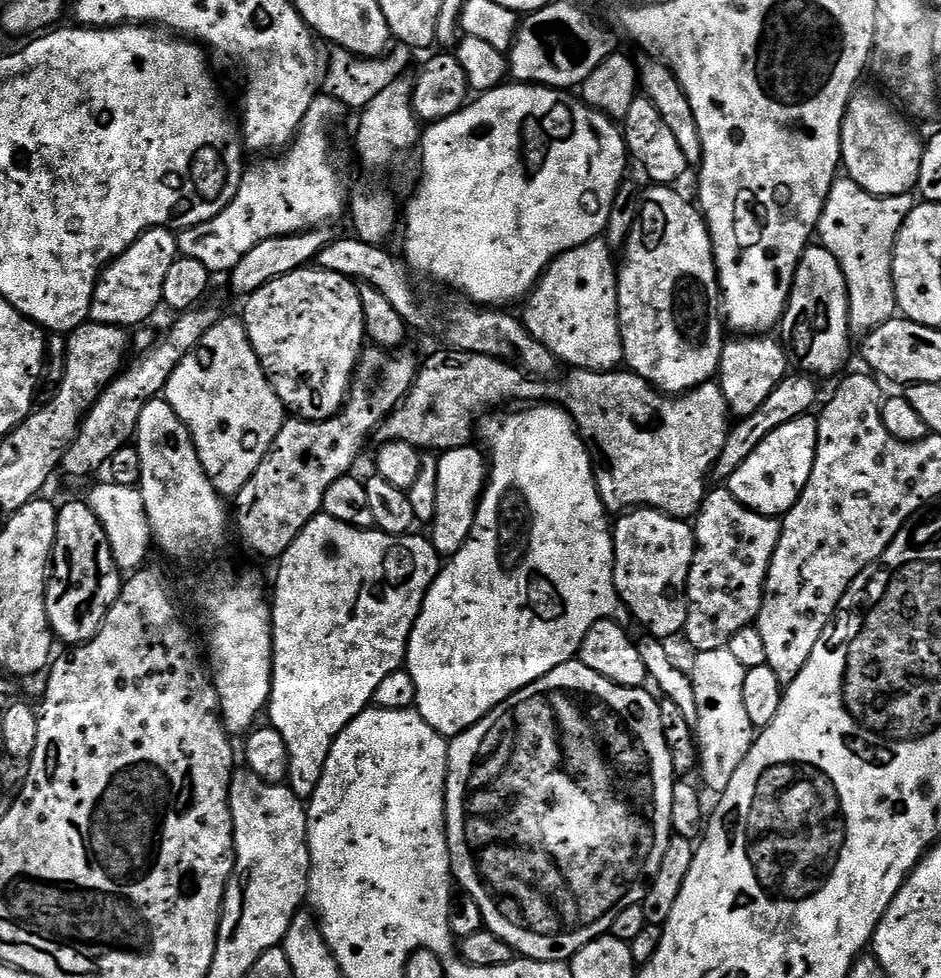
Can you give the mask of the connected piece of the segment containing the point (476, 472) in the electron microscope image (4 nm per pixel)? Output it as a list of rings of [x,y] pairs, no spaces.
[[[476,446],[452,448],[448,452],[439,453],[436,460],[436,506],[431,513],[430,539],[432,547],[441,557],[452,557],[472,533],[476,509],[480,506],[480,497],[484,495],[484,485],[490,471],[485,453],[481,452]]]

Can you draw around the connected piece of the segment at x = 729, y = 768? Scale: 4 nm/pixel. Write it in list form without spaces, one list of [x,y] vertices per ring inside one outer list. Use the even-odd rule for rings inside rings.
[[[725,646],[718,650],[696,652],[693,655],[690,675],[694,686],[694,702],[698,706],[698,718],[694,735],[698,749],[698,776],[713,794],[719,794],[730,786],[734,770],[742,766],[746,754],[752,749],[758,732],[752,727],[746,706],[742,703],[742,682],[746,682],[746,669],[737,662],[734,654]]]

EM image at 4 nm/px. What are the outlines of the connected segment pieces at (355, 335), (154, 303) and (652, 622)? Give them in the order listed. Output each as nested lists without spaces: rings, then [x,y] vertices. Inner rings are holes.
[[[309,266],[279,276],[251,293],[247,300],[248,305],[242,313],[244,329],[248,331],[258,363],[285,409],[293,417],[302,420],[329,420],[335,416],[344,403],[344,397],[348,395],[352,372],[366,344],[362,298],[357,281]]]
[[[152,228],[136,239],[128,249],[112,261],[96,281],[90,320],[94,324],[109,324],[125,330],[144,326],[163,305],[162,286],[170,266],[178,259],[177,233],[167,228]],[[135,324],[140,324],[136,325]]]
[[[636,508],[613,525],[612,545],[615,550],[615,588],[623,603],[639,622],[658,638],[679,635],[685,626],[688,613],[687,582],[689,568],[696,549],[696,534],[687,519],[667,516],[656,509]]]

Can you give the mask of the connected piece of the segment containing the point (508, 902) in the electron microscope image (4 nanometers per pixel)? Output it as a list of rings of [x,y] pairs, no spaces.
[[[573,658],[550,670],[550,674],[538,678],[521,692],[515,692],[509,700],[502,702],[474,726],[451,737],[448,746],[448,781],[444,791],[444,823],[448,826],[452,875],[455,883],[470,893],[474,902],[478,902],[484,928],[511,946],[521,957],[529,960],[571,961],[573,954],[582,950],[582,946],[597,940],[599,936],[609,935],[614,918],[618,918],[626,906],[644,903],[648,886],[654,874],[658,874],[658,866],[662,866],[666,846],[674,834],[670,822],[670,805],[674,803],[674,786],[678,782],[678,774],[672,765],[670,750],[666,750],[666,738],[662,738],[660,700],[648,691],[647,687],[618,686],[602,678],[602,674],[594,674],[590,666]]]

